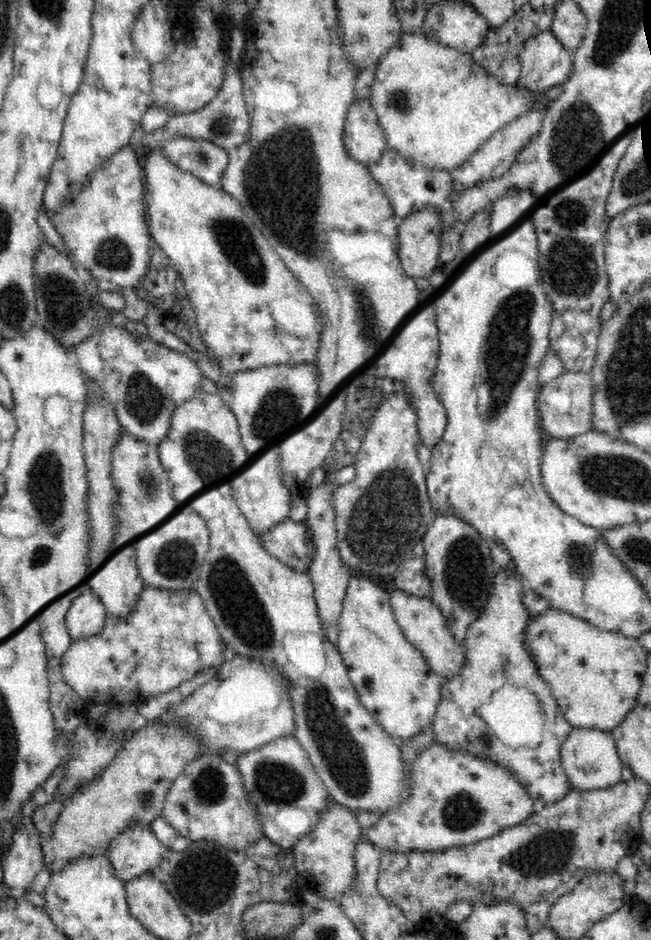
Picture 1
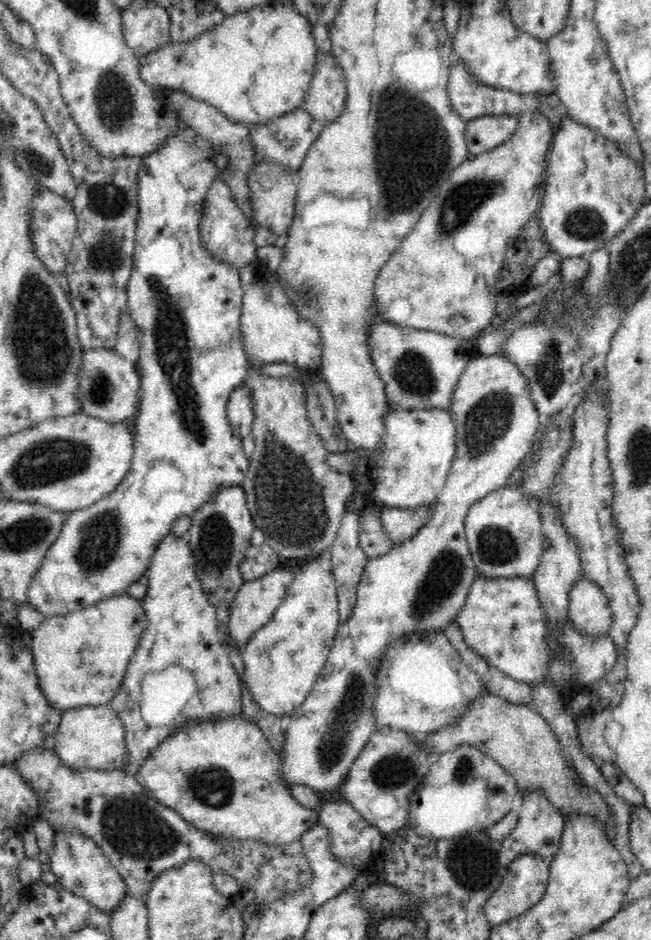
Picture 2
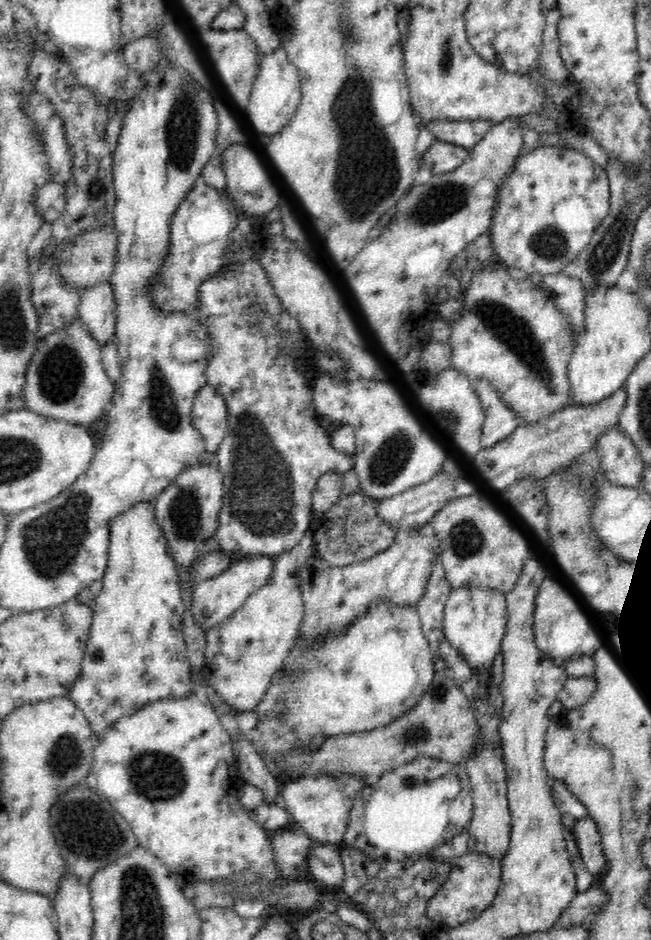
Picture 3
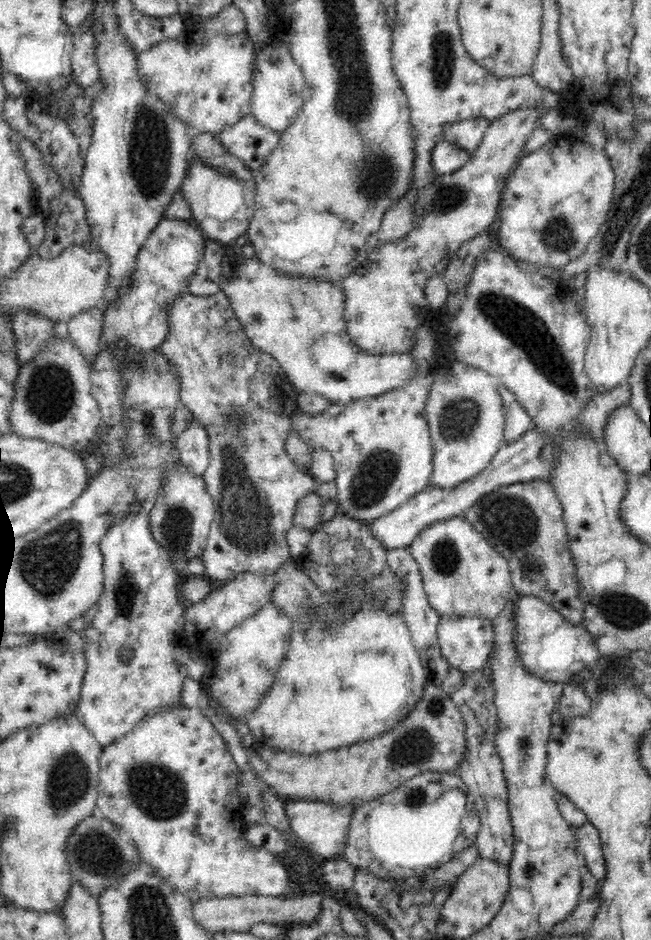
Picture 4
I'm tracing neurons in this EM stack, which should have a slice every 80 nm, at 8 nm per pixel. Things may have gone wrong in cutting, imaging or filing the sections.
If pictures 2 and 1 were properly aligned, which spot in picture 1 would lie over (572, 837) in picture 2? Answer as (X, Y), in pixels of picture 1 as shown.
(104, 850)

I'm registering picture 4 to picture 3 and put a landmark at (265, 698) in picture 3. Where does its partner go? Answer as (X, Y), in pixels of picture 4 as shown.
(267, 718)

